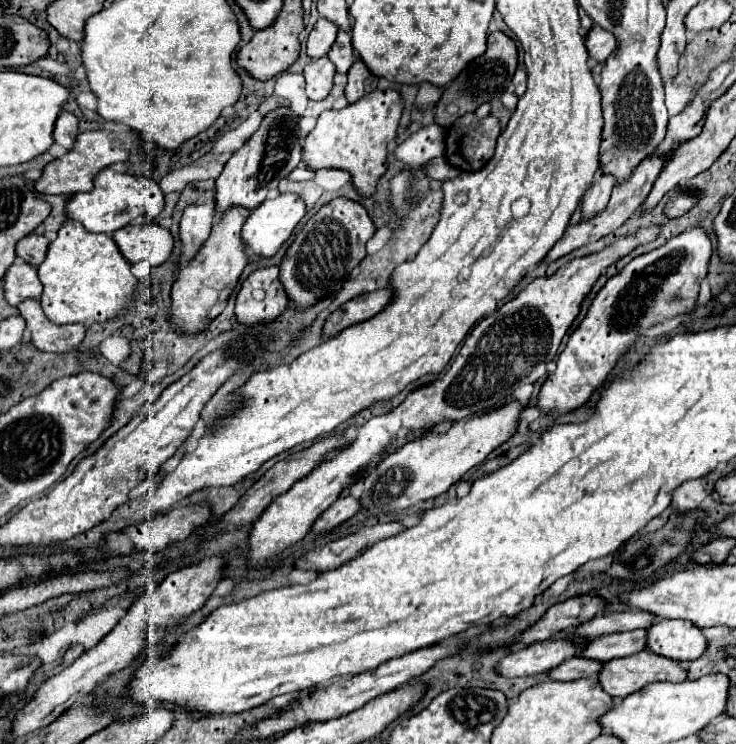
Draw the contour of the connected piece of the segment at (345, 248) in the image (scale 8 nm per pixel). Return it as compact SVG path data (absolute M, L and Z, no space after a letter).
M335 198L313 214L303 230L295 234L281 262L281 282L287 296L295 302L295 308L305 310L317 300L333 296L349 278L351 270L363 260L365 244L373 234L375 226L367 210L355 200Z

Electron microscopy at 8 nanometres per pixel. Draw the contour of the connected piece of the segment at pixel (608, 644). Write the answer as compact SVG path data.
M631 630L631 632L619 632L589 640L587 648L583 650L583 656L599 662L607 662L613 658L637 654L645 650L645 646L647 646L647 630Z

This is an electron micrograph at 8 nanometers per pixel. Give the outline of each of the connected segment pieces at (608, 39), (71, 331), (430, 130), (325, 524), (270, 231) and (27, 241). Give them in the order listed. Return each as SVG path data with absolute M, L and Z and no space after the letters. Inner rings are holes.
M595 24L589 30L589 34L585 36L585 46L587 46L589 56L593 60L605 62L611 56L611 52L615 50L615 38L613 38L611 32L607 32L605 28L601 28L601 26Z
M31 298L27 302L21 302L19 314L27 322L27 336L25 342L31 340L31 344L37 350L43 352L71 352L75 350L83 338L85 338L85 326L75 324L75 326L59 326L51 324L41 308L41 302ZM31 334L31 338L29 338Z
M437 124L425 126L415 132L415 136L409 136L403 144L399 144L393 154L403 160L405 164L425 164L431 158L443 156L445 152L445 130Z
M347 496L347 498L339 498L333 506L329 506L319 518L317 522L311 526L311 532L315 536L331 532L333 528L337 528L339 524L343 524L345 520L349 520L355 512L359 510L359 500L355 496Z
M285 192L285 194L279 194L277 198L271 198L271 200L265 200L261 202L253 212L251 216L247 218L245 226L243 226L243 240L247 244L247 248L259 256L273 256L279 246L291 236L293 228L299 224L299 220L305 216L307 208L305 208L305 200L299 196L299 194L293 194L293 192Z
M29 234L17 242L17 254L33 266L39 266L45 260L47 248L49 248L49 240L41 234Z

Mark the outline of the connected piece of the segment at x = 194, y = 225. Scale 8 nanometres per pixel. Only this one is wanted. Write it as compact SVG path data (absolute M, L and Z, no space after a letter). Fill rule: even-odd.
M205 200L203 204L189 204L183 212L183 218L181 218L181 228L179 228L179 234L181 234L181 242L183 242L183 248L181 248L181 262L187 262L191 260L197 250L203 246L203 242L209 238L209 230L213 226L213 220L215 220L215 200Z

